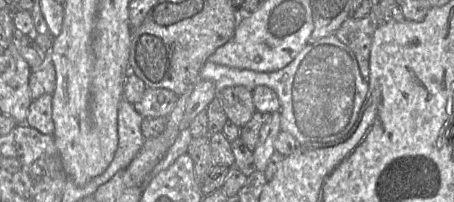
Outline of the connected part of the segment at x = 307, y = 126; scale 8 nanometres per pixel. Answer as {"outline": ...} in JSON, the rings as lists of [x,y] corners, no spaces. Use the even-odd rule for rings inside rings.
{"outline":[[[335,34],[307,44],[283,69],[276,72],[255,72],[236,69],[206,61],[199,79],[214,83],[217,93],[227,87],[243,86],[253,91],[257,86],[267,86],[278,96],[281,105],[281,131],[291,134],[299,144],[326,144],[346,137],[354,127],[359,111],[368,92],[368,82],[362,77],[354,52]]]}

